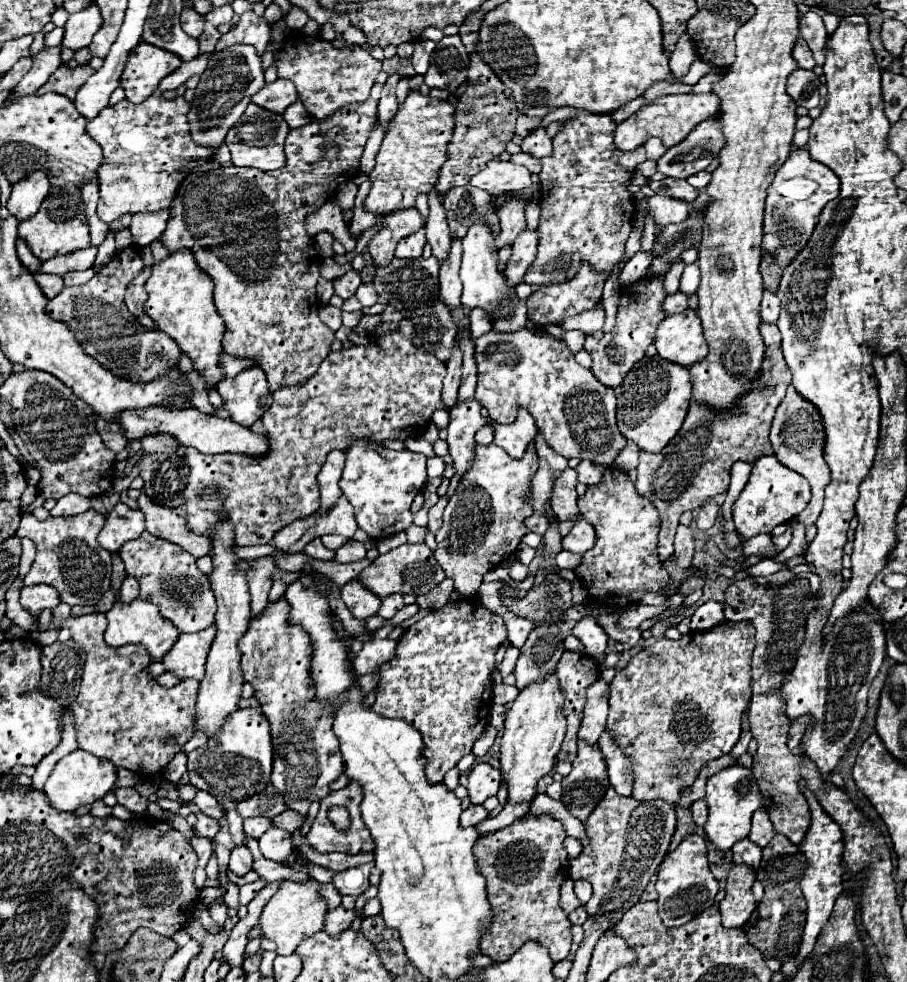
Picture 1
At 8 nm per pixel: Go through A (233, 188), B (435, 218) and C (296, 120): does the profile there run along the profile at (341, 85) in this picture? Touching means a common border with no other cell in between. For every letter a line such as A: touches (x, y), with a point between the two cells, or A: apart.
A: touches (352, 102)
B: apart
C: touches (305, 107)

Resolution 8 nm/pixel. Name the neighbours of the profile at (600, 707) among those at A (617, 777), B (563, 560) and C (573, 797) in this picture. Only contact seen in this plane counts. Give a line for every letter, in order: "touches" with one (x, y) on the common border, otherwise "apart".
A: touches (599, 736)
B: apart
C: touches (587, 742)

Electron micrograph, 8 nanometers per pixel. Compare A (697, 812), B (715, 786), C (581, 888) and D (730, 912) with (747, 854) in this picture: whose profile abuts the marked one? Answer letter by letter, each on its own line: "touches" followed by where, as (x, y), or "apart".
A: apart
B: touches (737, 841)
C: apart
D: touches (746, 864)

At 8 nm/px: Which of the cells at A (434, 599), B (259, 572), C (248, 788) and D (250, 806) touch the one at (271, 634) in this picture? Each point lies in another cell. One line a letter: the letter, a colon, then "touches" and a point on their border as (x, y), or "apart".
A: apart
B: touches (260, 614)
C: touches (272, 742)
D: touches (279, 794)

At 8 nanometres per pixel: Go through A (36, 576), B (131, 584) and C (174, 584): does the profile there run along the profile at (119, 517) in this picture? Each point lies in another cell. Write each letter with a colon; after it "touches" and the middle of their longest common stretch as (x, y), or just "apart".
A: touches (99, 542)
B: apart
C: touches (130, 540)

